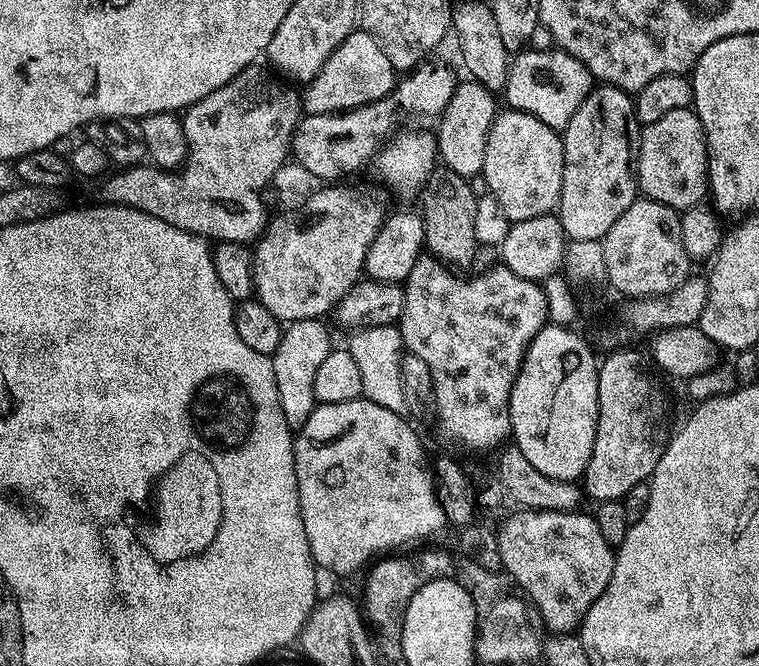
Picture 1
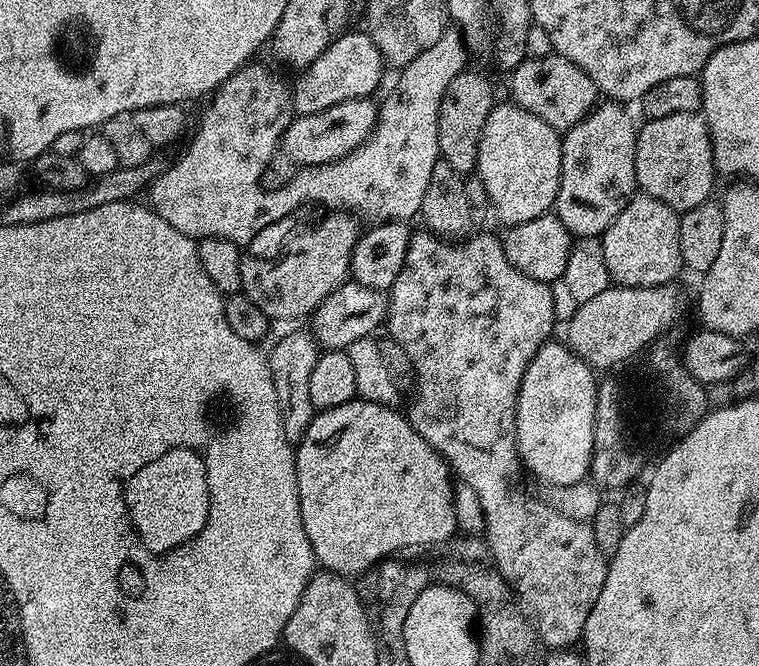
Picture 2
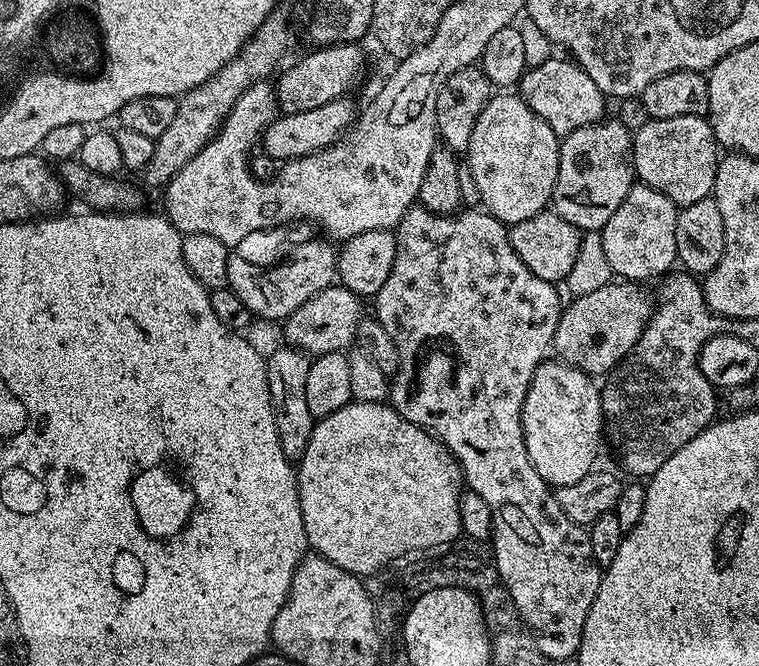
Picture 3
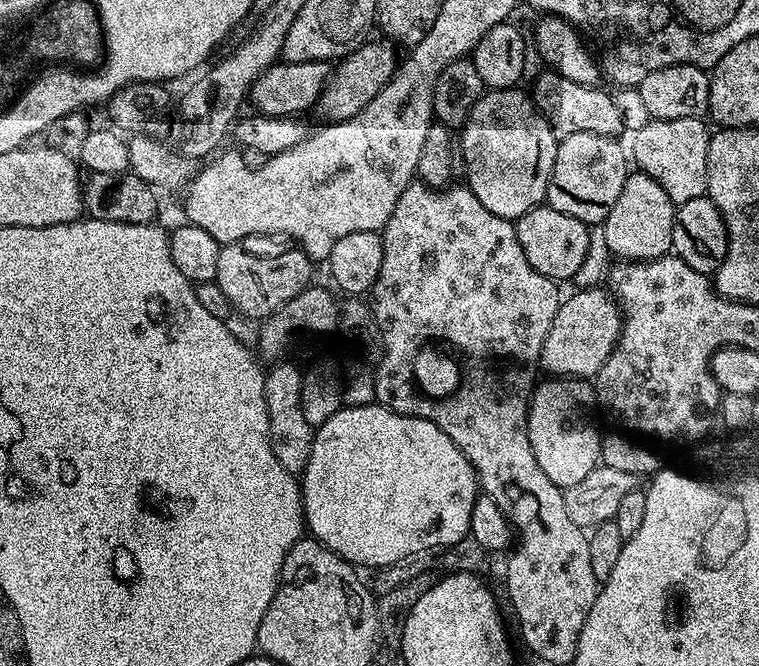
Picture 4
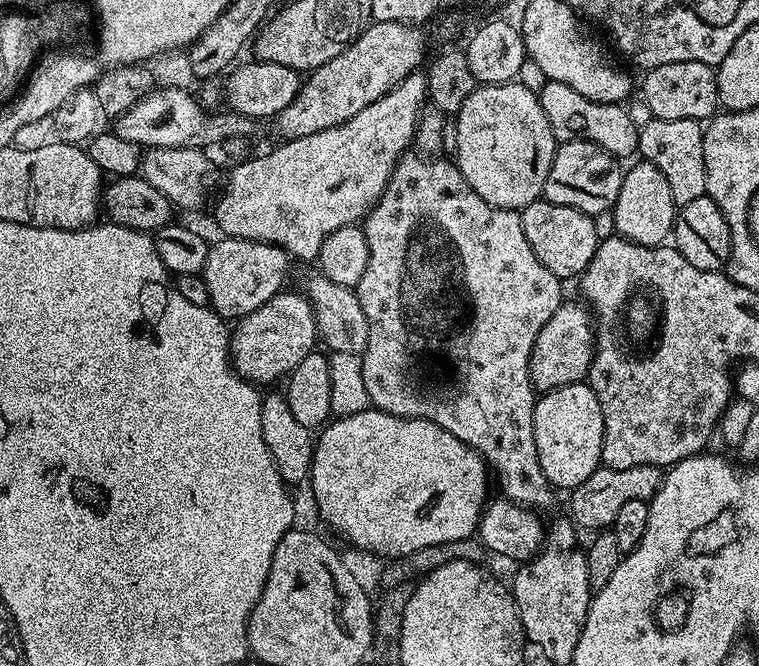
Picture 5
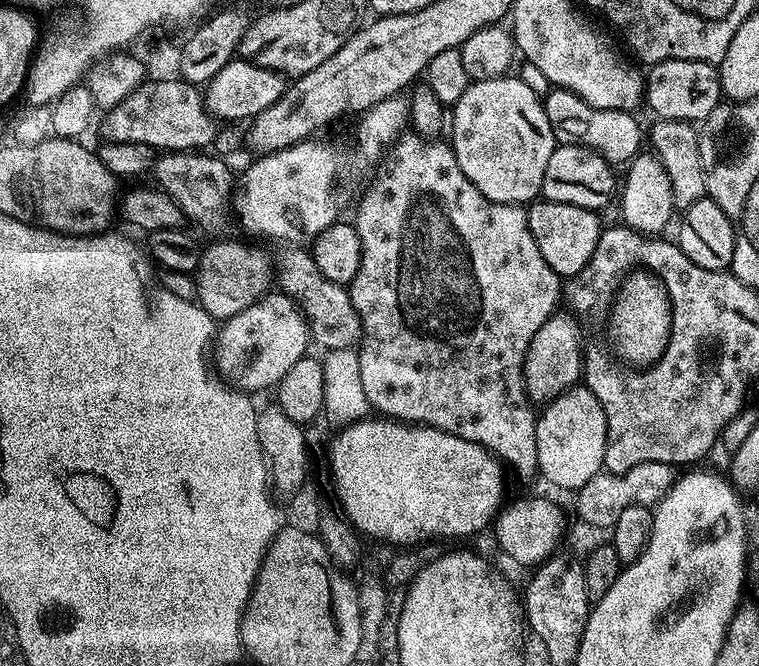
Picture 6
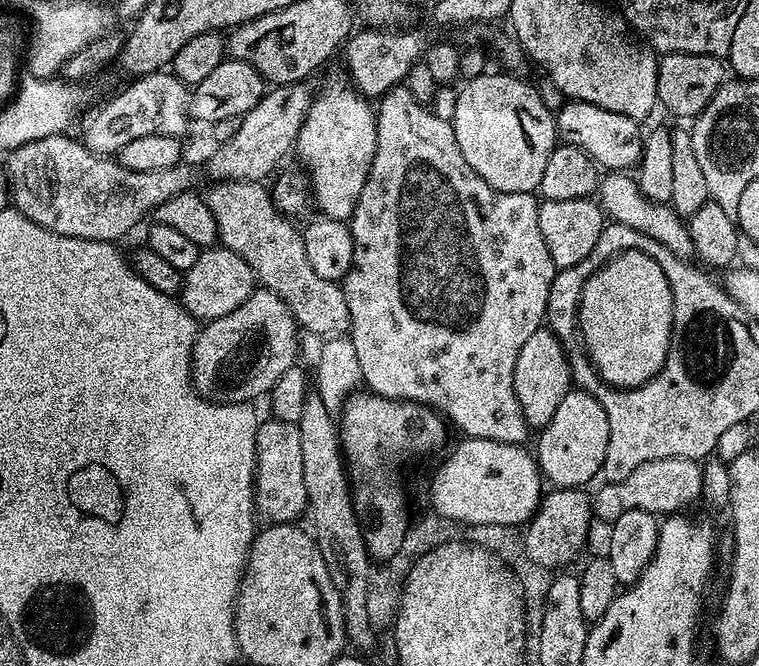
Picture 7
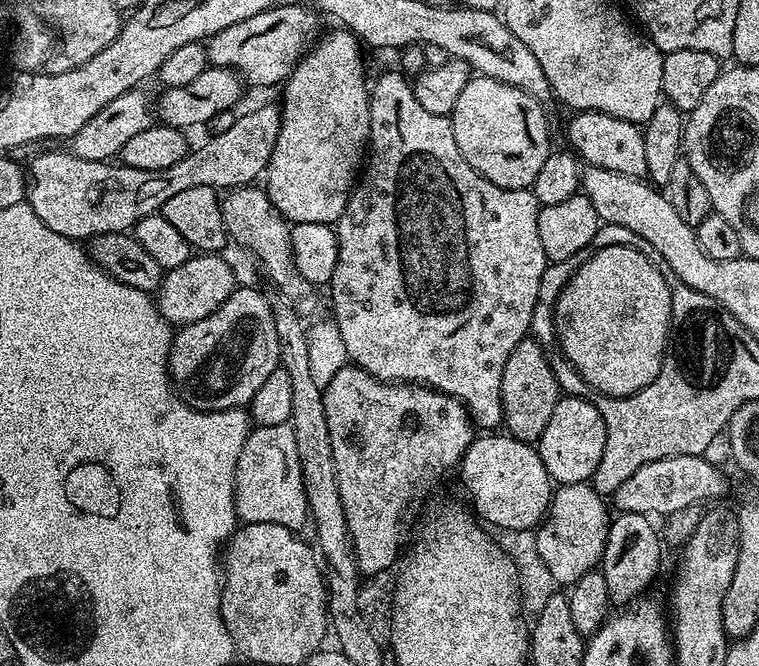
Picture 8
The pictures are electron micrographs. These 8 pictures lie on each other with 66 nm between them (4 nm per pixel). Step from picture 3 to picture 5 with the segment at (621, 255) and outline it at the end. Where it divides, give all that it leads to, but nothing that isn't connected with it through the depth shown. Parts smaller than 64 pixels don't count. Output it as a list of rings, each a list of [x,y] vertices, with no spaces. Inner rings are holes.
[[[647,162],[639,163],[624,172],[622,190],[614,209],[615,231],[643,248],[654,248],[663,245],[667,241],[664,239],[673,235],[678,206],[674,202],[674,194],[670,194],[670,185],[662,175],[662,170]]]

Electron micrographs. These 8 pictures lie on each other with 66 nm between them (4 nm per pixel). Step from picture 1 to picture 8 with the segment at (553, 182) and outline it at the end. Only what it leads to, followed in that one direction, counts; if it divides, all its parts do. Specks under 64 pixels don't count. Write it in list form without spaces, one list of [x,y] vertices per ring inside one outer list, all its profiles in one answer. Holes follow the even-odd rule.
[[[473,75],[472,80],[466,82],[466,90],[462,90],[450,117],[454,126],[454,142],[458,150],[462,150],[462,158],[470,162],[478,175],[494,182],[494,186],[531,189],[534,178],[538,178],[538,170],[542,170],[542,162],[546,162],[550,151],[548,116],[544,113],[544,107],[535,96],[526,94],[520,88],[495,80],[493,76]]]

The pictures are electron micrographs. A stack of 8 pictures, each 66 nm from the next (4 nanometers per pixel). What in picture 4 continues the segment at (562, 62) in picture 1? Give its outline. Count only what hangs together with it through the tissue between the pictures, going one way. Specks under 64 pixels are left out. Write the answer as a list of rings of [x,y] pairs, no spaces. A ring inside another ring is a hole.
[[[545,70],[540,73],[531,88],[532,103],[536,105],[537,112],[543,116],[557,138],[579,132],[614,137],[621,135],[620,131],[624,128],[624,116],[620,113],[619,106],[612,101],[611,94],[603,92],[603,87],[570,82],[570,78],[562,78],[562,74]]]

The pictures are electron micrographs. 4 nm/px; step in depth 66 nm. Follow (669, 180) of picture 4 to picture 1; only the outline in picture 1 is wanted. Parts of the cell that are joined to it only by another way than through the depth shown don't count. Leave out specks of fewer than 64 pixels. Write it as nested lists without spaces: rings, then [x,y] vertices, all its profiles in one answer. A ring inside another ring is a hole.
[[[692,108],[673,110],[658,122],[643,125],[634,152],[634,171],[639,191],[647,199],[683,210],[701,203],[709,195],[708,147],[702,122]]]

